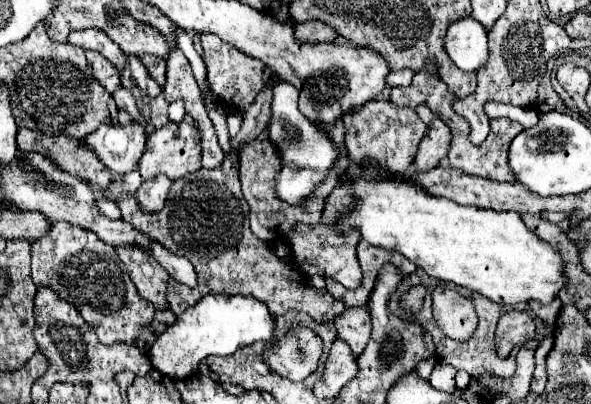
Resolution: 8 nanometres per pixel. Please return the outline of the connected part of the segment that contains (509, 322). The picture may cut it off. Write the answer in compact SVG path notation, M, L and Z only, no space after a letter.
M524 311L504 313L496 327L496 353L502 359L510 357L510 351L522 341L532 341L536 337L536 323Z

